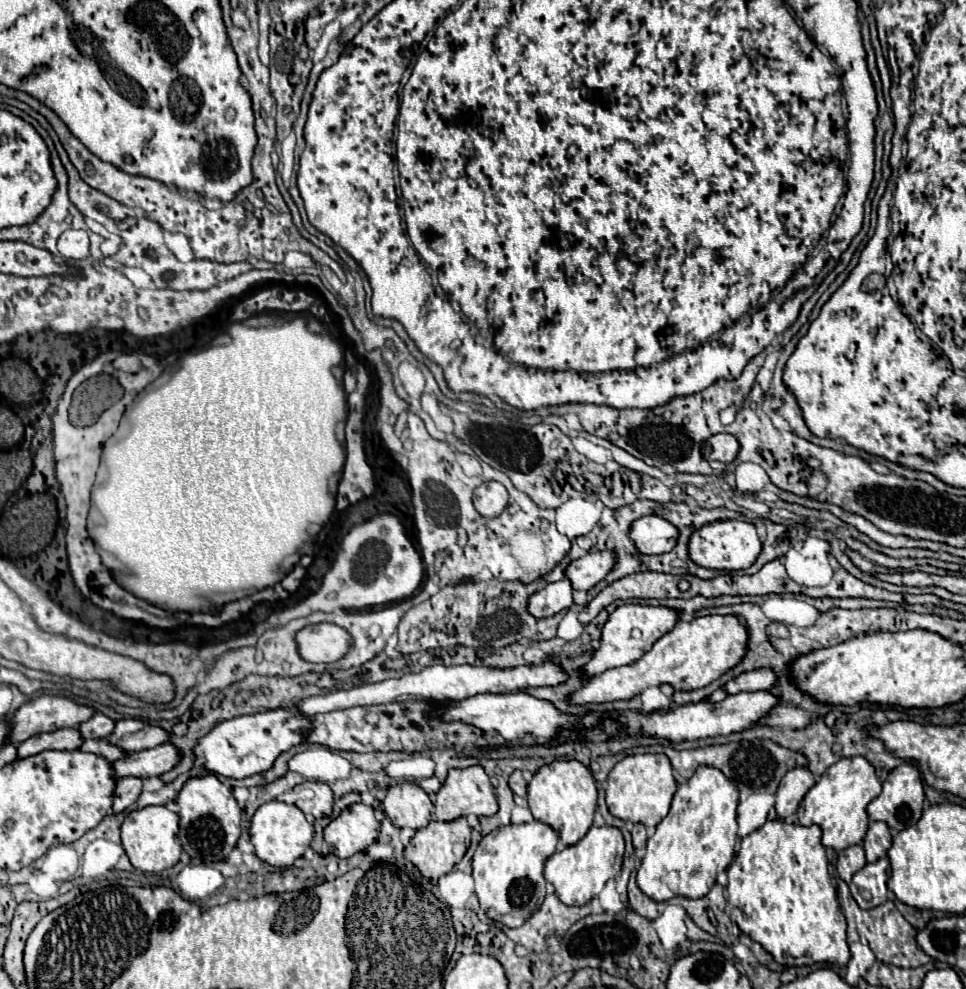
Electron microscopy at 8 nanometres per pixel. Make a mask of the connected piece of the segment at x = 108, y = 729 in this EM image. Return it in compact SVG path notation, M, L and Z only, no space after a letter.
M94 714L88 722L78 726L78 730L84 734L84 738L106 738L112 734L114 728L116 728L116 720L104 716L104 714Z

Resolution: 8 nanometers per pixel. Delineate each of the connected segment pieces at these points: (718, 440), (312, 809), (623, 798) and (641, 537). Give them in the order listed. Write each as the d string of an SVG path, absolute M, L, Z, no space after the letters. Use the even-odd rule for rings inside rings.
M714 434L702 442L702 456L706 460L718 460L730 464L740 450L738 440L732 434Z
M302 782L294 786L296 806L310 818L322 818L332 814L332 790L324 782Z
M634 754L622 758L608 774L606 804L610 814L622 820L640 822L644 826L656 826L670 810L672 796L676 792L676 780L672 776L672 764L664 754Z
M652 514L636 518L630 526L630 540L640 554L664 554L676 544L678 530L668 520Z

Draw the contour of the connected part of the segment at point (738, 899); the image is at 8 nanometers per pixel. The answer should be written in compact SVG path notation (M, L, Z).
M782 818L768 820L762 828L740 840L740 848L728 866L728 908L738 928L754 942L762 944L778 964L784 966L810 966L810 964L836 964L846 966L850 950L846 942L846 920L836 900L836 888L830 882L826 850L820 842L820 826L788 824Z

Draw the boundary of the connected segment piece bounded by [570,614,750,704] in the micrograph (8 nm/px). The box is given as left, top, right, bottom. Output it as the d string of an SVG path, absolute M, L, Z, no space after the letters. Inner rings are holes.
M734 614L726 616L702 616L690 622L676 622L676 626L664 634L650 652L646 652L636 664L610 668L596 678L592 678L582 690L570 696L574 704L590 704L590 702L612 702L612 700L628 700L640 694L648 686L672 684L676 690L694 690L710 684L720 678L724 672L734 668L744 654L748 652L750 630L744 620Z

